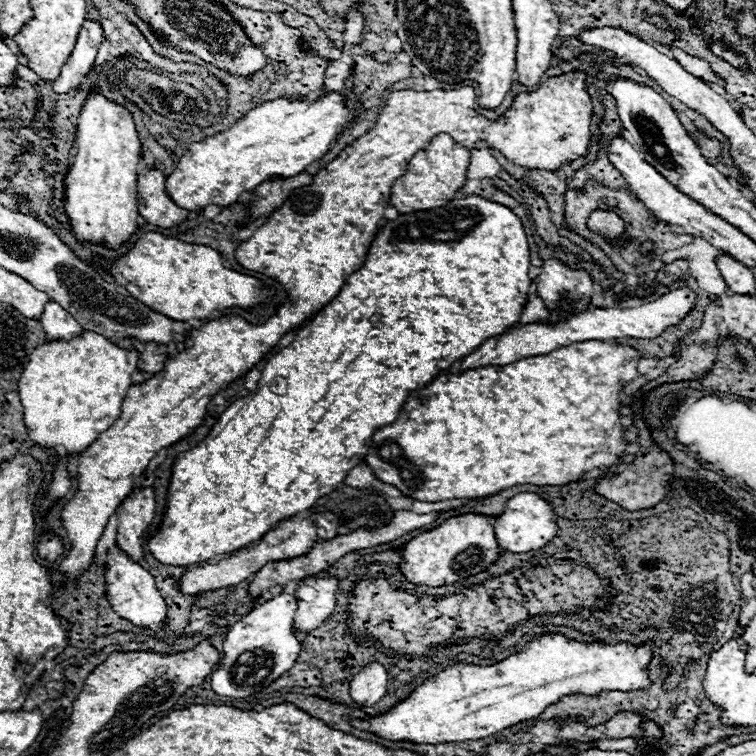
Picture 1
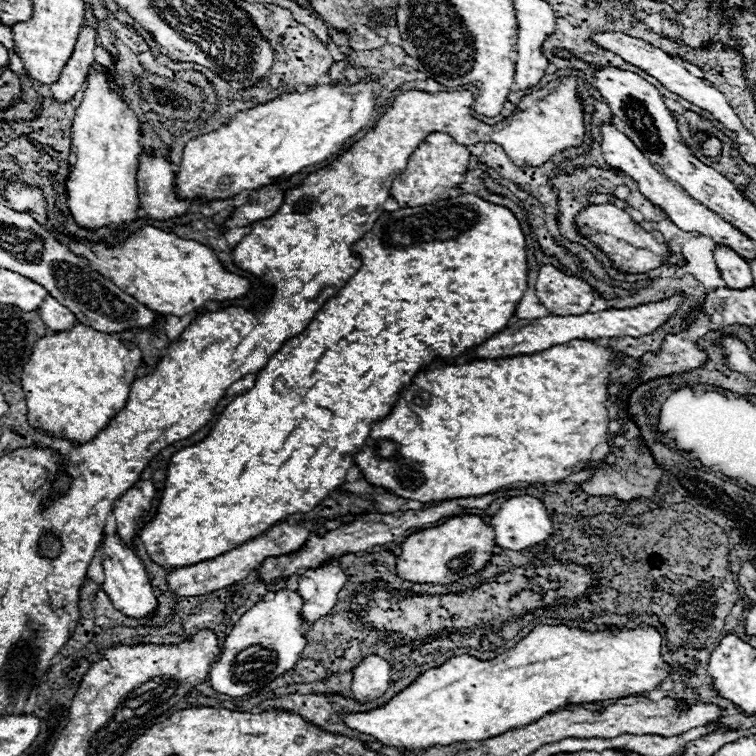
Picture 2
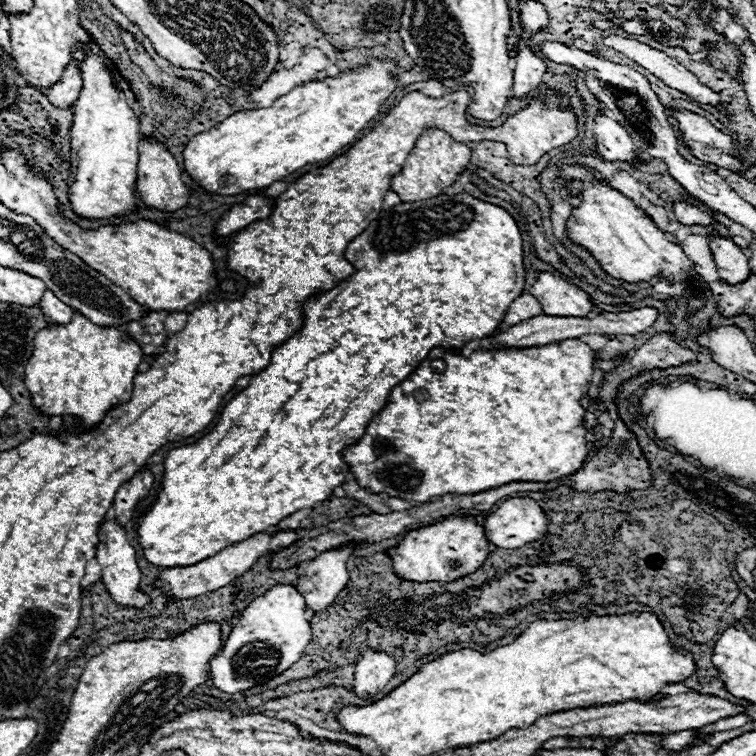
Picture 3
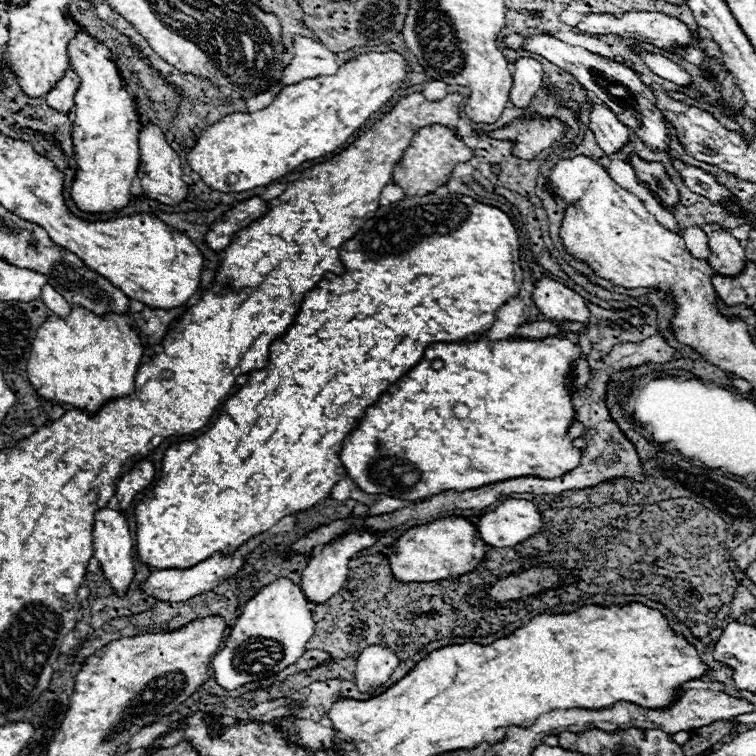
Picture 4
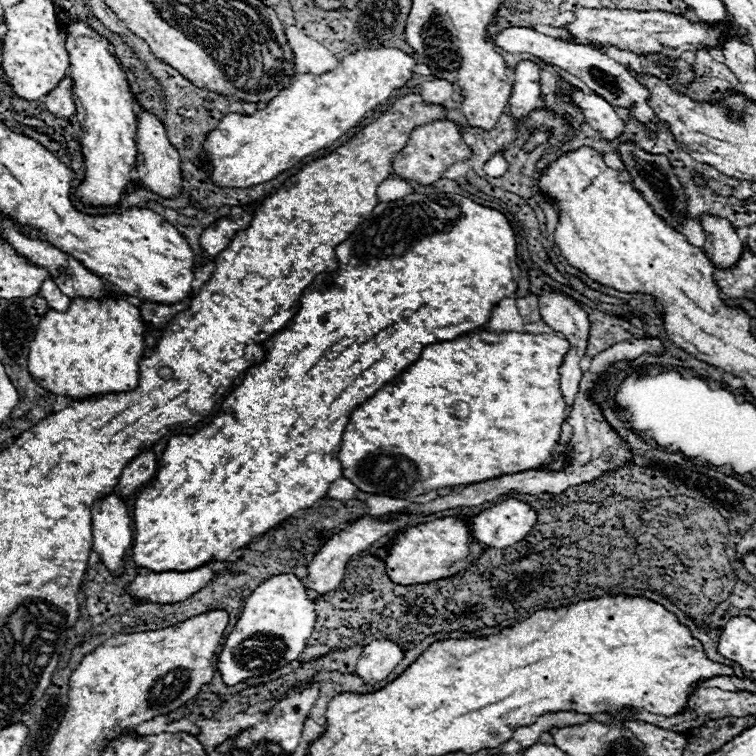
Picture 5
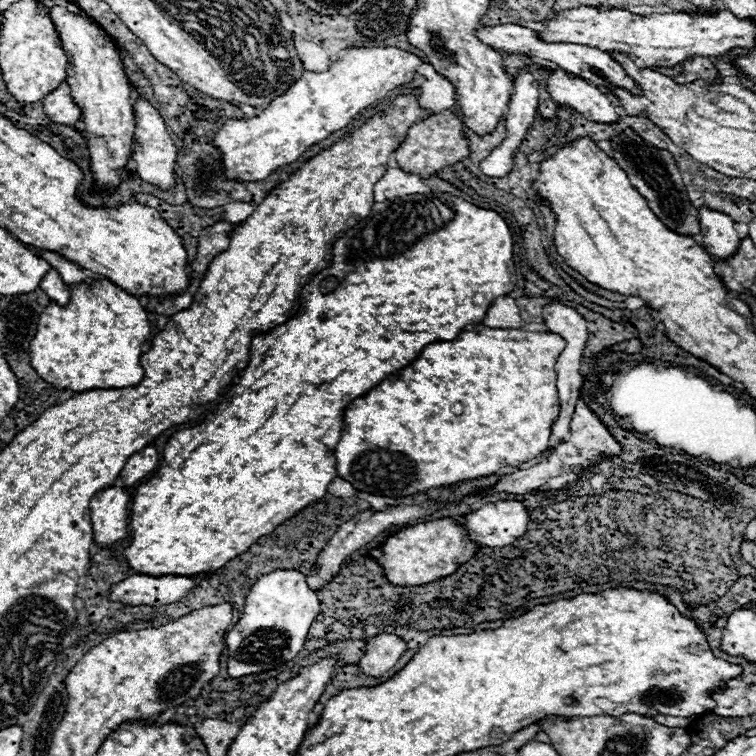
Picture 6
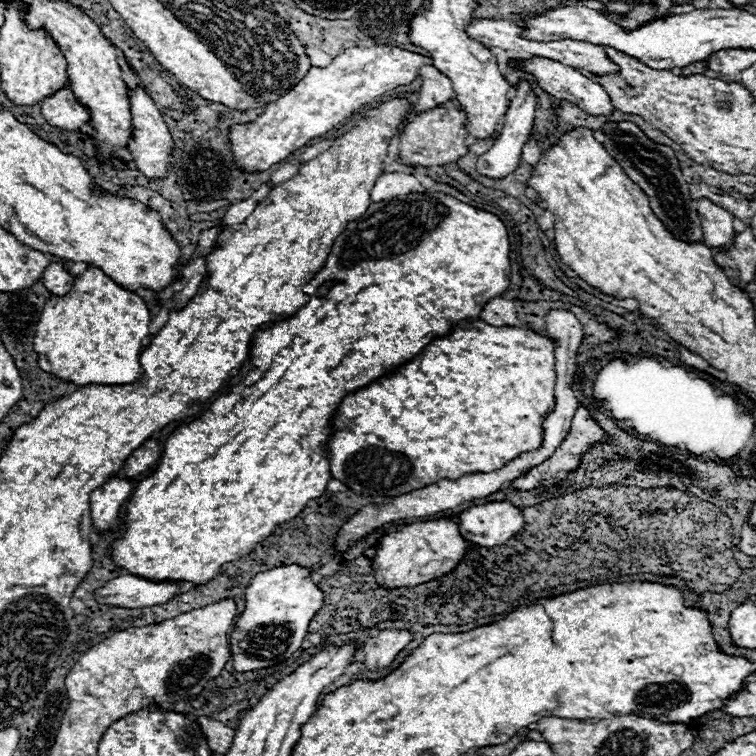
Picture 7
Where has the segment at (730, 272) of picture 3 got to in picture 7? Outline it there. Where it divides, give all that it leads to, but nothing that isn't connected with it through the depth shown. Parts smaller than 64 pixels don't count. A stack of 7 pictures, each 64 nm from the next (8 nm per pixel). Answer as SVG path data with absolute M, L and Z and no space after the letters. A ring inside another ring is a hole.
M698 200L698 216L702 222L702 232L704 232L704 244L708 248L728 248L728 244L732 244L734 240L734 228L732 228L732 220L734 216L712 204L710 200Z

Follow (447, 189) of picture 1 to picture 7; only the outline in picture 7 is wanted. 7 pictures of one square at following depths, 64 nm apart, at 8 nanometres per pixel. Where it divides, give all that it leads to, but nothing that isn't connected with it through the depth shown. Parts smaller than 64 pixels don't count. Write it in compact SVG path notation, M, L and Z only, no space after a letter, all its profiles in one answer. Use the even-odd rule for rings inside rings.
M450 100L446 106L420 112L404 130L400 138L398 156L406 166L440 166L456 162L460 156L468 152L468 132L466 132L466 114L460 108L458 100Z

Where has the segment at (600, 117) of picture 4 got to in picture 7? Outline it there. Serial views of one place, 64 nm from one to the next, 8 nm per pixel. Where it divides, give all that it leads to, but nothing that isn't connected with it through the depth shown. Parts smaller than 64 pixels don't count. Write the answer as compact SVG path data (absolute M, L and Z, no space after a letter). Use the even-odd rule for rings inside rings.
M534 58L524 60L524 68L526 74L534 74L538 86L550 96L556 96L556 100L572 100L572 104L580 104L590 116L610 116L614 112L604 88L570 66L548 58Z

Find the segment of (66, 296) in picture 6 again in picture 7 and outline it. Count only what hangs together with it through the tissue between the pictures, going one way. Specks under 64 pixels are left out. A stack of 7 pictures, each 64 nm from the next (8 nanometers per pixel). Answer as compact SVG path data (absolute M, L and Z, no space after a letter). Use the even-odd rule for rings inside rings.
M54 262L50 264L46 270L44 270L44 276L42 276L42 284L48 288L50 294L54 296L64 296L70 292L72 284L74 284L74 278L64 270L64 262Z

